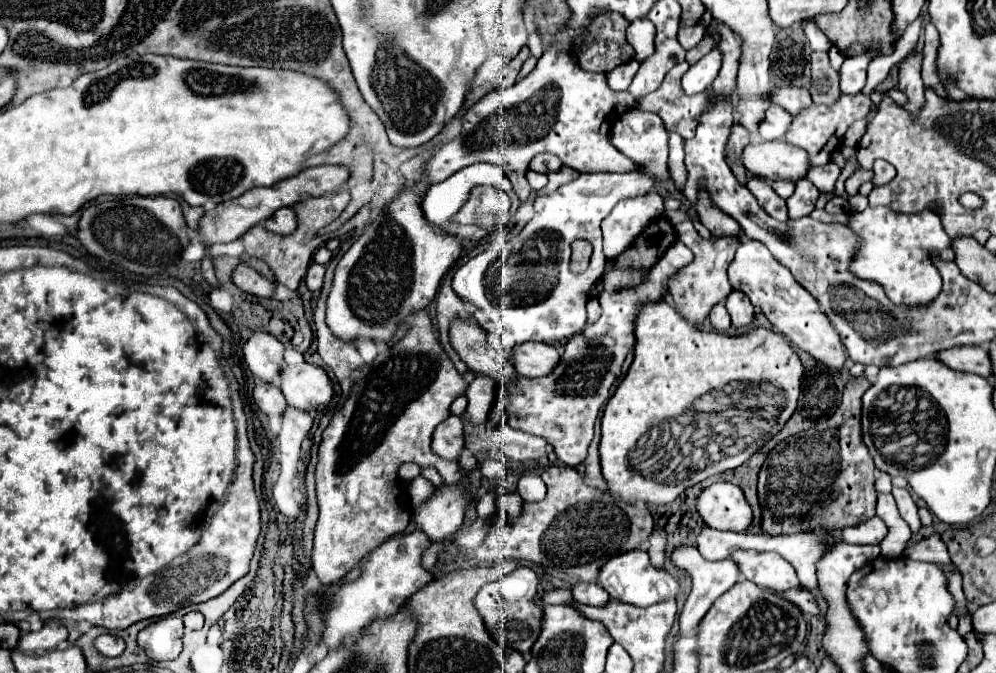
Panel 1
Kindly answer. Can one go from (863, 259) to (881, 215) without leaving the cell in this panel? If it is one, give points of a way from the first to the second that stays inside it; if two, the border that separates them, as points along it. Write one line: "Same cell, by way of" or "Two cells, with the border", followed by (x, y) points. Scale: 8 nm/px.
Same cell, by way of (866, 262), (889, 242), (883, 228)

